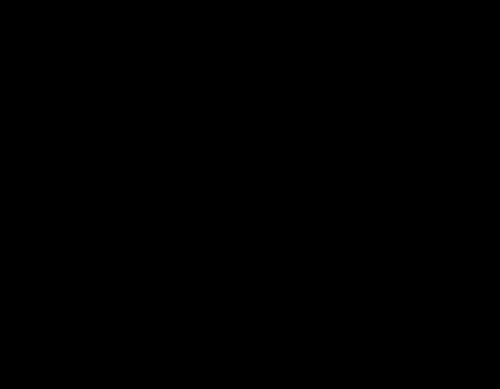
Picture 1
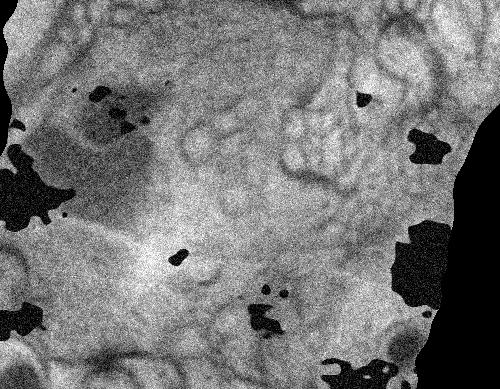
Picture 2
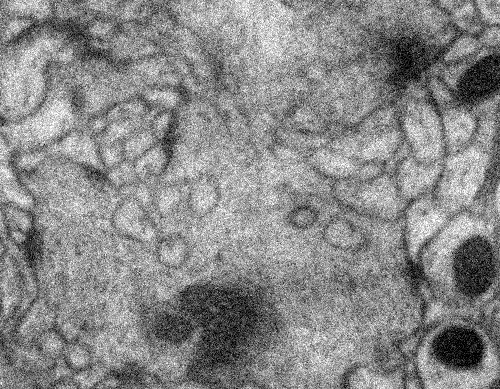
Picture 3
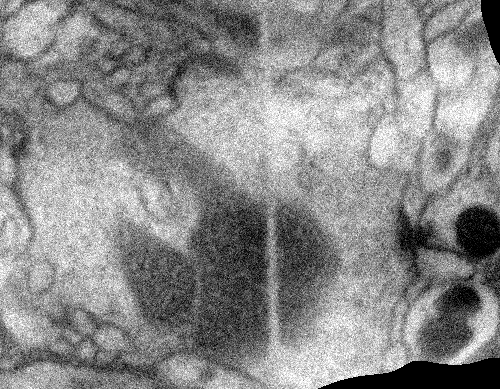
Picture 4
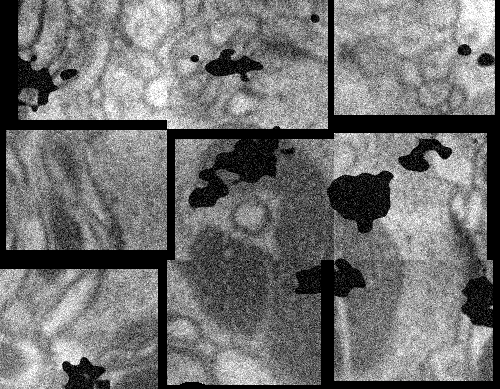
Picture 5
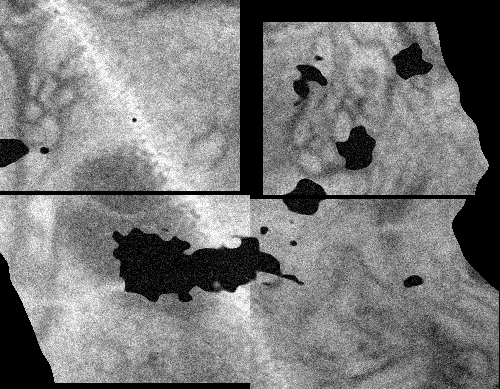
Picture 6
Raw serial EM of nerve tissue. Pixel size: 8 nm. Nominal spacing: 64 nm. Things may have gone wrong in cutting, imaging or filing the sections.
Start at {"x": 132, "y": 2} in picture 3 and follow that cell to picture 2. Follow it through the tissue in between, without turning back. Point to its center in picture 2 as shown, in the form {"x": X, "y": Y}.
{"x": 437, "y": 183}

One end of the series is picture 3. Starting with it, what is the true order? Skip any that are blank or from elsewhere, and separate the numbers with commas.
3, 2, 6, 4, 5

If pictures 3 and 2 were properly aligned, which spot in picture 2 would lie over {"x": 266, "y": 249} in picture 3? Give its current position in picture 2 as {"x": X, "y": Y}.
{"x": 154, "y": 248}

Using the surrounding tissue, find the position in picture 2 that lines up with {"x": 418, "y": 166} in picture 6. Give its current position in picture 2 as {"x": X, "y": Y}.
{"x": 391, "y": 215}

